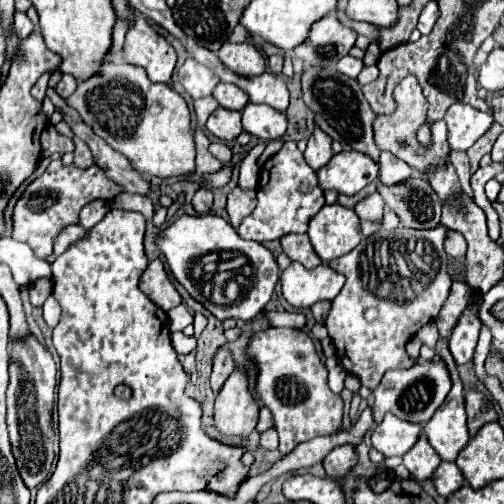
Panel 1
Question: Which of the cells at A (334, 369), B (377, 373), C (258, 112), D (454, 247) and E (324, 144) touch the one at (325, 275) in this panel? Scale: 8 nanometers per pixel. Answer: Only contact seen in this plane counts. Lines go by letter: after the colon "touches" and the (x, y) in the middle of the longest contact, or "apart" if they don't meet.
A: apart
B: touches (342, 275)
C: apart
D: apart
E: apart

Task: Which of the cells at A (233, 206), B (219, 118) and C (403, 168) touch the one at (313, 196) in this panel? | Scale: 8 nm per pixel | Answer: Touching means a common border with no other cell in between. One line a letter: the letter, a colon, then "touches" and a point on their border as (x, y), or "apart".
A: touches (251, 211)
B: apart
C: apart

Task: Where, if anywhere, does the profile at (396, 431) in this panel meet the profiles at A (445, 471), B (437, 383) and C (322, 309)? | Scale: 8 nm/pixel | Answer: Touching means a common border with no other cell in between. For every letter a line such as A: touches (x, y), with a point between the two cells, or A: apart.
A: apart
B: touches (399, 418)
C: apart

